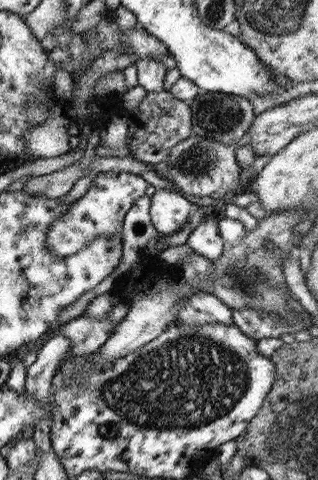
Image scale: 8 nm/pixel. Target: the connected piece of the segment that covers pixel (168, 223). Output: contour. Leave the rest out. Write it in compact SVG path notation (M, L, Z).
M166 188L156 190L147 200L150 223L159 237L180 230L187 223L193 206L184 197Z

